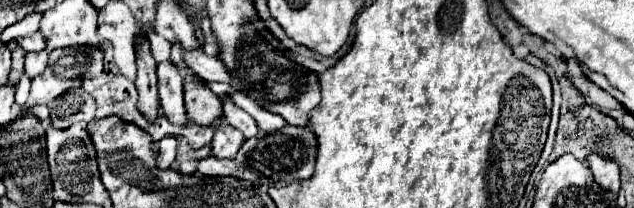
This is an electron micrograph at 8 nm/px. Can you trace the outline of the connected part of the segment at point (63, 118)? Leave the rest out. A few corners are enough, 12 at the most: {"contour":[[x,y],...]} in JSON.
{"contour":[[72,89],[50,103],[54,127],[90,123],[96,107],[84,89]]}

